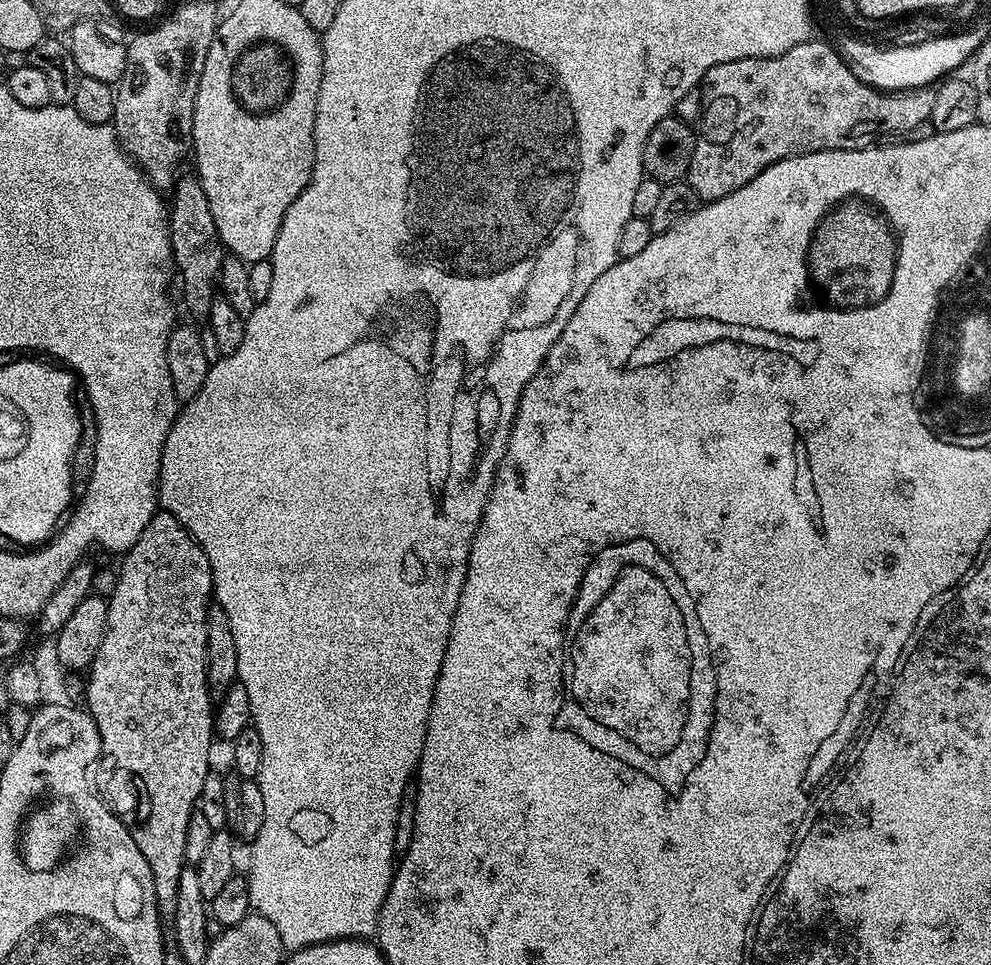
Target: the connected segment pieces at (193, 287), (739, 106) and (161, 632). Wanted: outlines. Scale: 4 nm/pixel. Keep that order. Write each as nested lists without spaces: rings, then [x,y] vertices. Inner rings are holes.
[[[195,174],[177,175],[170,189],[168,208],[168,237],[172,243],[172,263],[178,273],[178,284],[184,287],[184,304],[192,316],[207,317],[212,301],[218,296],[220,267],[226,249],[220,242],[218,226],[214,226],[214,214],[210,214],[210,202],[206,202],[206,190]]]
[[[822,41],[802,42],[781,56],[722,62],[709,70],[702,81],[702,114],[686,183],[700,195],[701,201],[726,198],[726,194],[734,194],[738,186],[746,186],[750,178],[758,178],[774,162],[804,152],[870,148],[885,138],[914,130],[914,126],[931,120],[935,97],[936,88],[932,86],[896,91],[873,88],[852,72],[852,65],[831,43]]]
[[[163,510],[157,511],[156,515],[150,518],[146,530],[142,530],[142,538],[138,538],[136,545],[126,553],[123,560],[124,569],[119,569],[117,585],[114,586],[112,595],[107,597],[106,634],[102,638],[102,646],[98,646],[98,654],[87,673],[89,676],[88,688],[86,684],[86,694],[88,690],[86,711],[98,726],[101,749],[128,775],[128,781],[120,780],[113,786],[110,807],[120,817],[130,838],[134,838],[134,846],[138,846],[138,850],[142,850],[142,858],[146,858],[146,862],[150,866],[150,874],[156,891],[157,910],[160,911],[161,917],[171,918],[180,893],[180,875],[186,866],[184,859],[186,826],[198,808],[198,801],[202,794],[202,782],[206,782],[210,771],[208,755],[212,752],[212,740],[214,741],[214,701],[208,692],[208,683],[206,682],[206,626],[208,625],[210,597],[213,595],[212,571],[206,554],[194,543],[190,533],[178,522],[178,518],[174,518]]]

